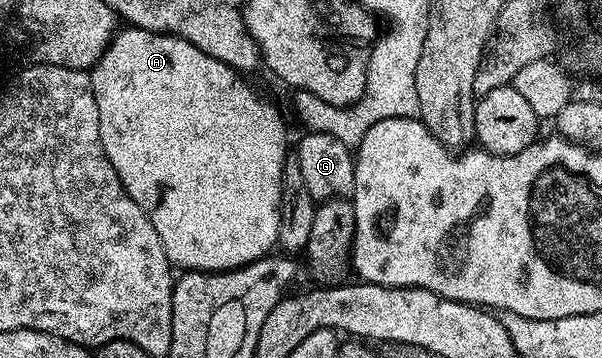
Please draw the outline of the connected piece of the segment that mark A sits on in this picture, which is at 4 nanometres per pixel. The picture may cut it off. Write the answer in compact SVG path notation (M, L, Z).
M126 26L115 31L113 39L104 50L104 54L89 69L92 94L96 98L96 114L100 114L100 142L108 162L116 170L124 190L144 210L144 214L156 226L160 242L168 254L171 265L192 272L231 272L234 268L245 268L246 265L263 259L275 251L280 230L280 202L282 201L282 171L286 165L286 124L278 113L278 108L270 100L257 96L243 77L229 68L224 62L204 54L192 42L169 32L150 32L147 28Z

